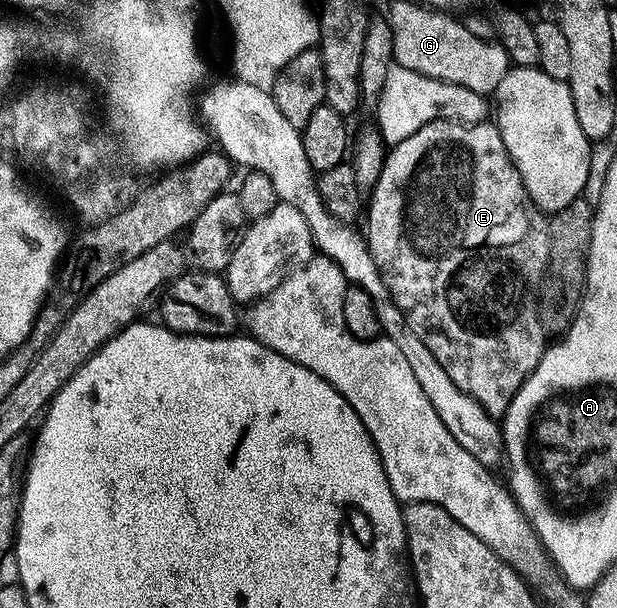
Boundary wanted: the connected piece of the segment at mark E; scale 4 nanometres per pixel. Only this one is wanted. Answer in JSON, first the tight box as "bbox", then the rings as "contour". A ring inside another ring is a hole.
{"bbox":[364,119,552,418],"contour":[[[447,119],[428,122],[415,134],[408,136],[385,154],[382,170],[378,181],[372,186],[372,192],[374,194],[371,197],[369,194],[368,210],[364,215],[364,221],[366,217],[364,236],[369,242],[370,251],[381,271],[385,288],[390,295],[393,294],[391,295],[393,302],[402,308],[408,323],[418,332],[420,339],[427,344],[428,349],[440,361],[440,365],[444,367],[444,371],[448,373],[448,377],[459,391],[478,400],[492,418],[501,418],[508,411],[516,391],[520,391],[522,384],[532,375],[532,371],[538,366],[548,348],[546,329],[542,326],[541,315],[538,314],[538,284],[541,283],[546,269],[548,273],[552,262],[550,259],[550,222],[547,214],[543,213],[528,195],[520,171],[516,171],[504,147],[504,139],[500,135],[497,124],[486,119],[470,124]]]}

